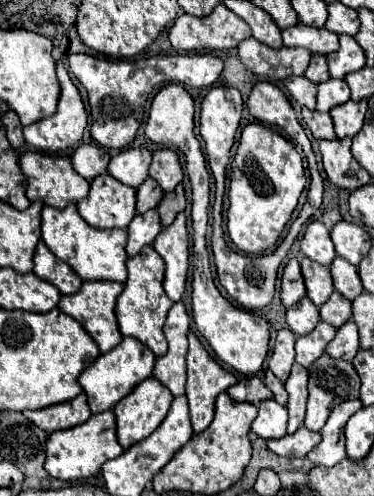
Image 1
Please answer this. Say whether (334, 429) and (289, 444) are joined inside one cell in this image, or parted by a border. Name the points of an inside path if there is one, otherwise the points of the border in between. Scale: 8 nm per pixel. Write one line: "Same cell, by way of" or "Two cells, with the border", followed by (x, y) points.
Two cells, with the border (307, 457), (308, 453), (314, 447), (316, 447), (316, 445), (318, 445), (318, 443), (320, 443), (320, 441), (322, 440), (320, 432)

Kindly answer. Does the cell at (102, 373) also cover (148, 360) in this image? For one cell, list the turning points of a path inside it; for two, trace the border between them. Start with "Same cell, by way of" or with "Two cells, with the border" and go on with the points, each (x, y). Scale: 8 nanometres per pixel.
Same cell, by way of (112, 375), (129, 368), (144, 368)

